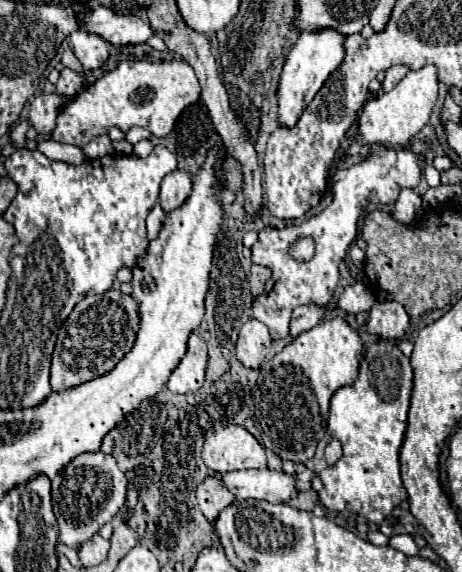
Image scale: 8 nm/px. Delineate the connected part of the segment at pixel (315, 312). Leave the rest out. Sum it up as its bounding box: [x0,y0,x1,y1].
[289,306,325,338]

